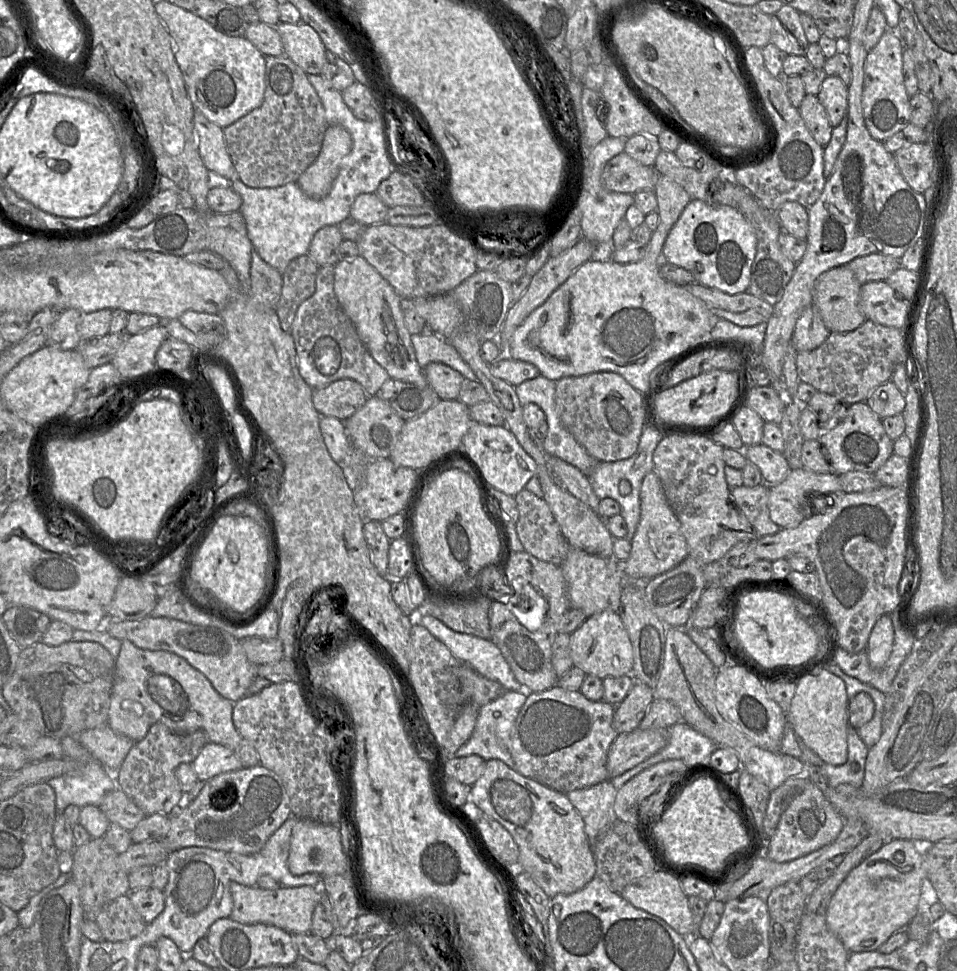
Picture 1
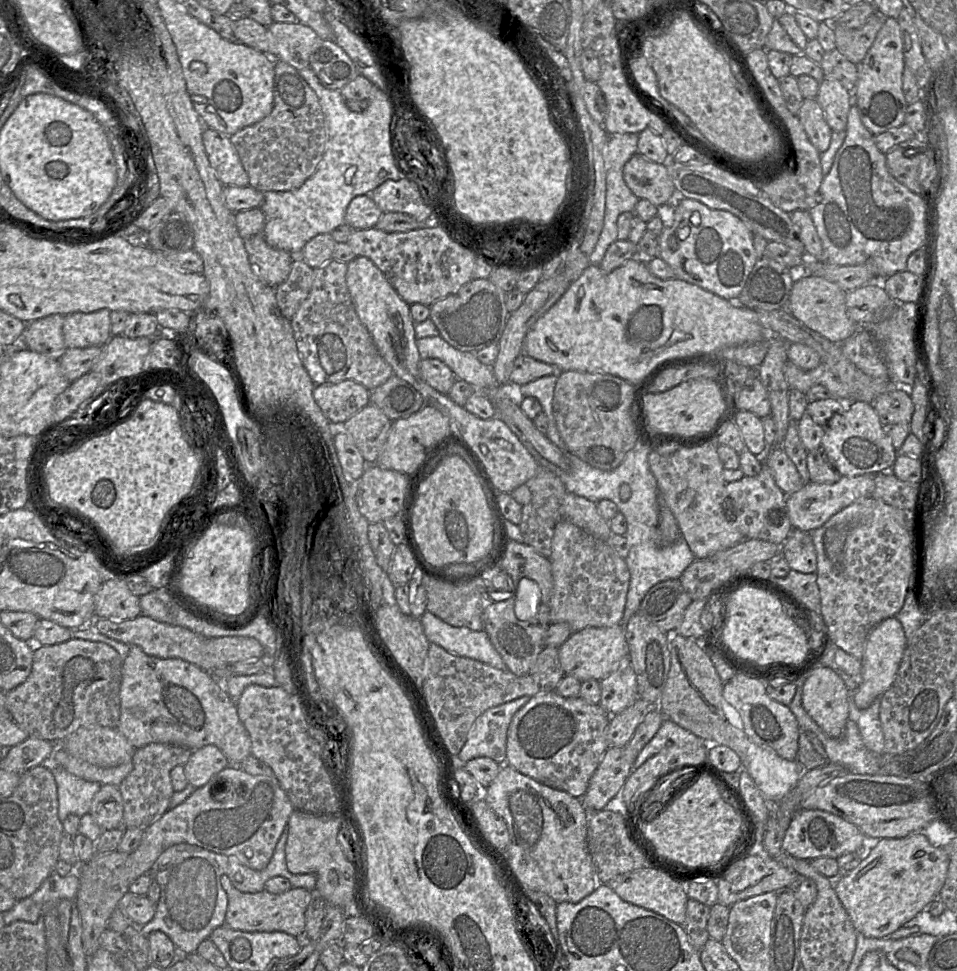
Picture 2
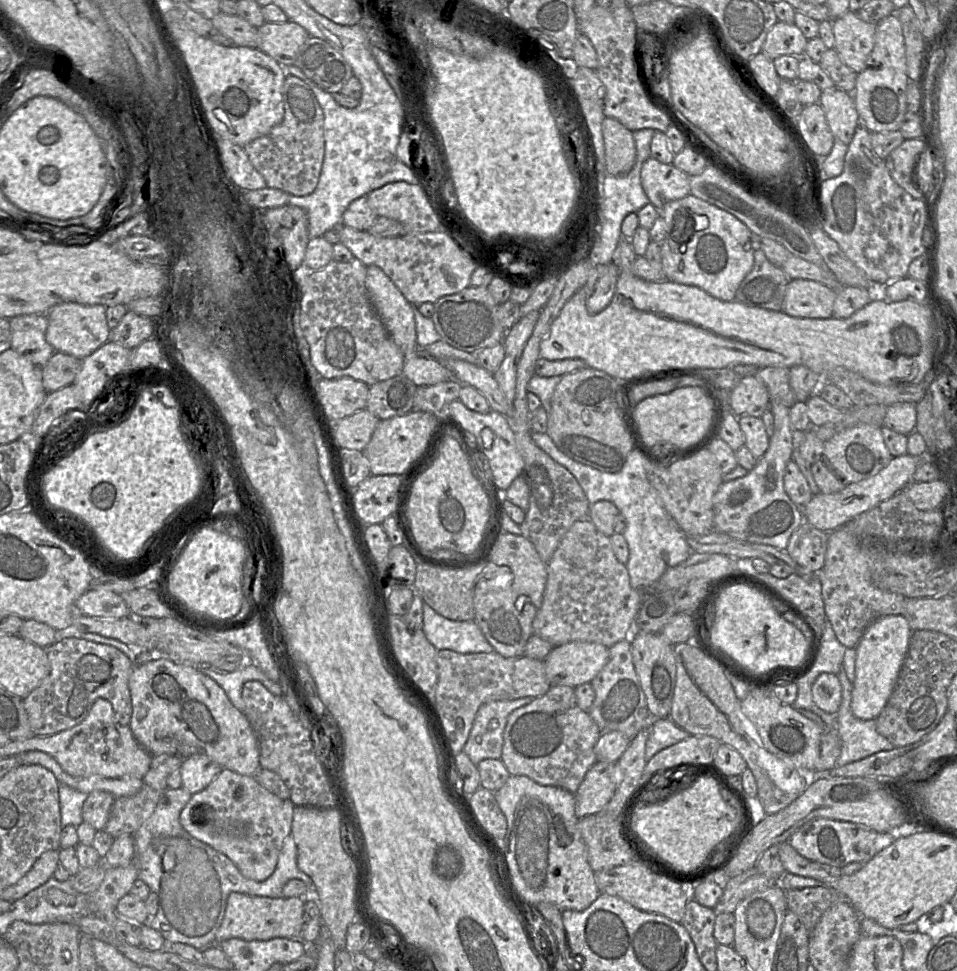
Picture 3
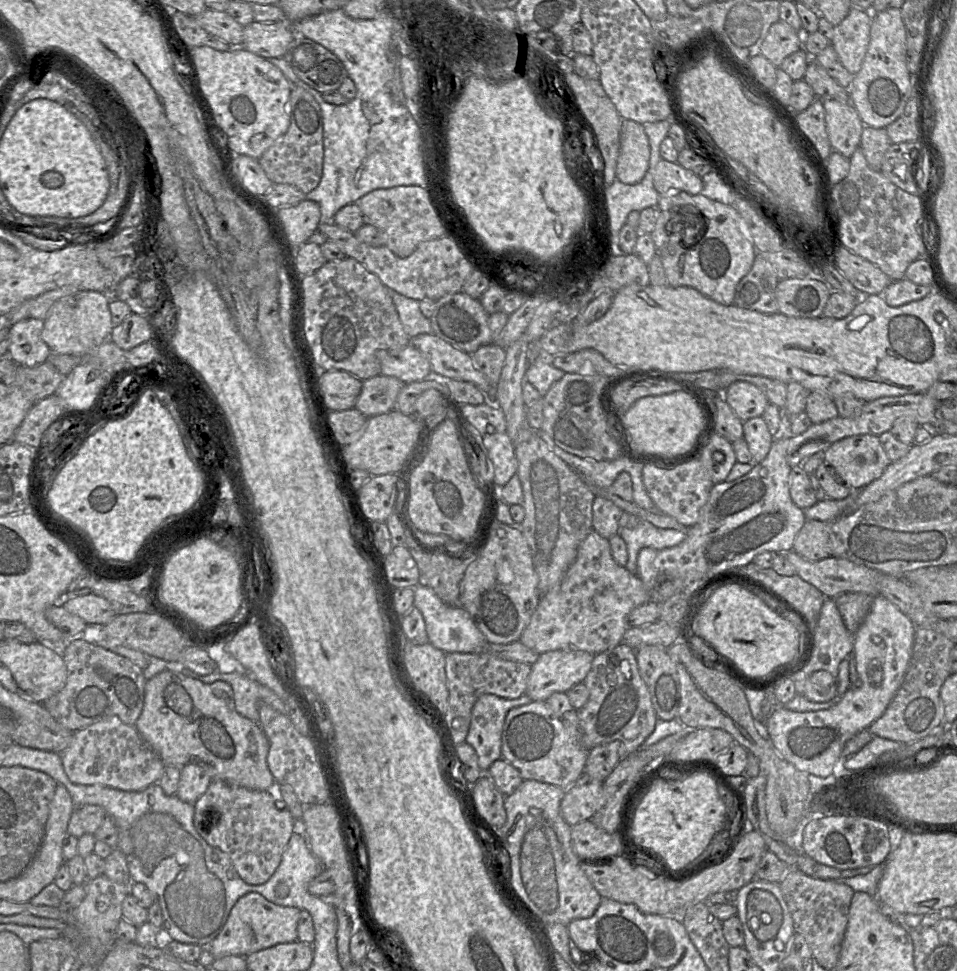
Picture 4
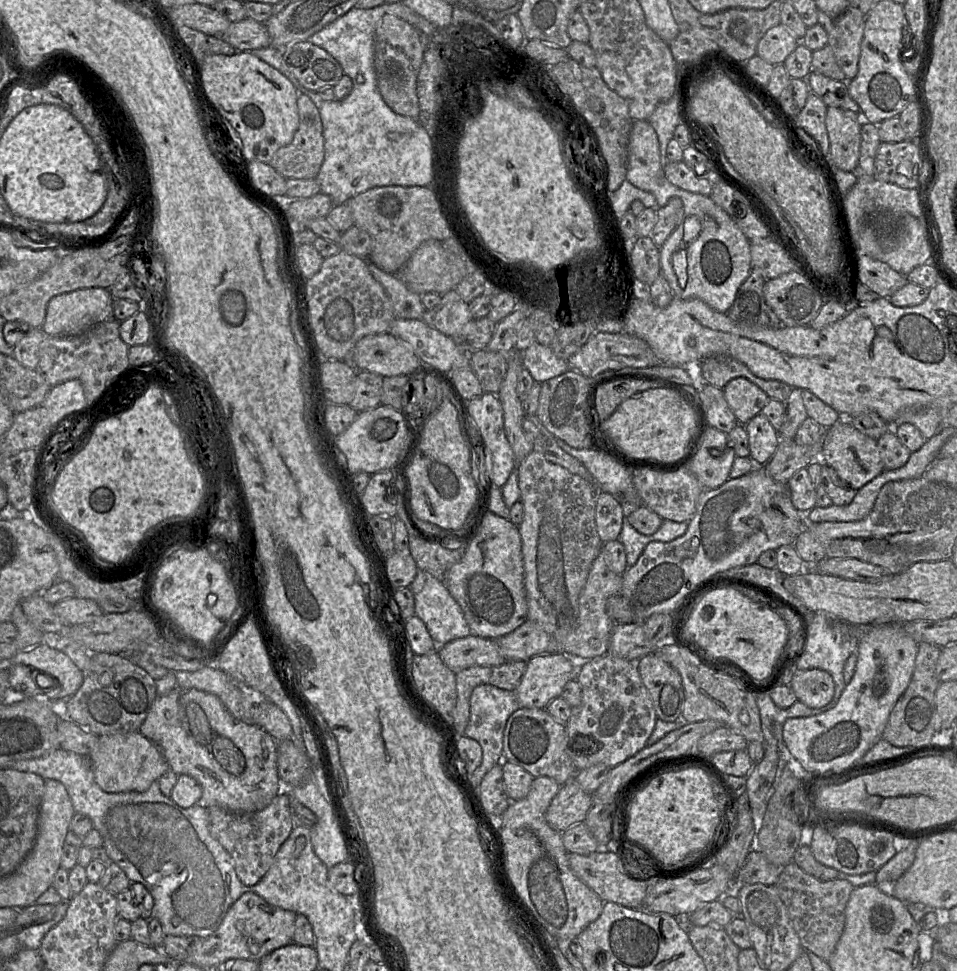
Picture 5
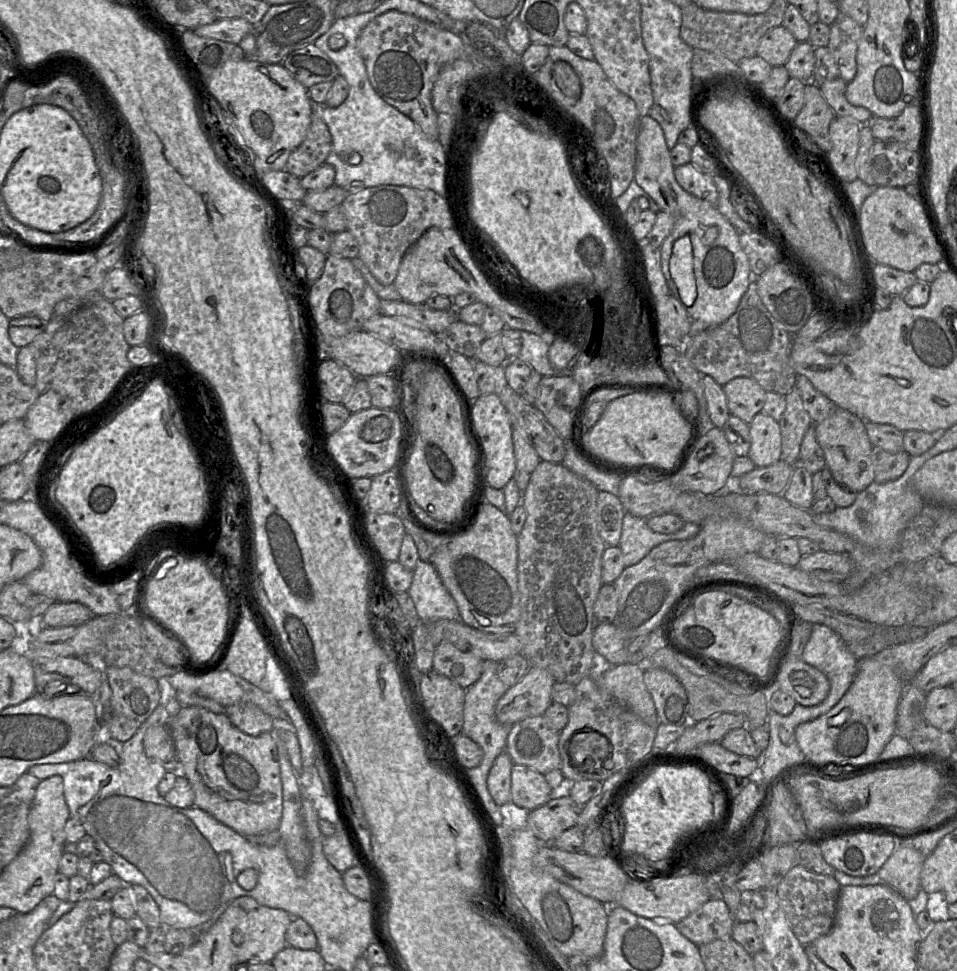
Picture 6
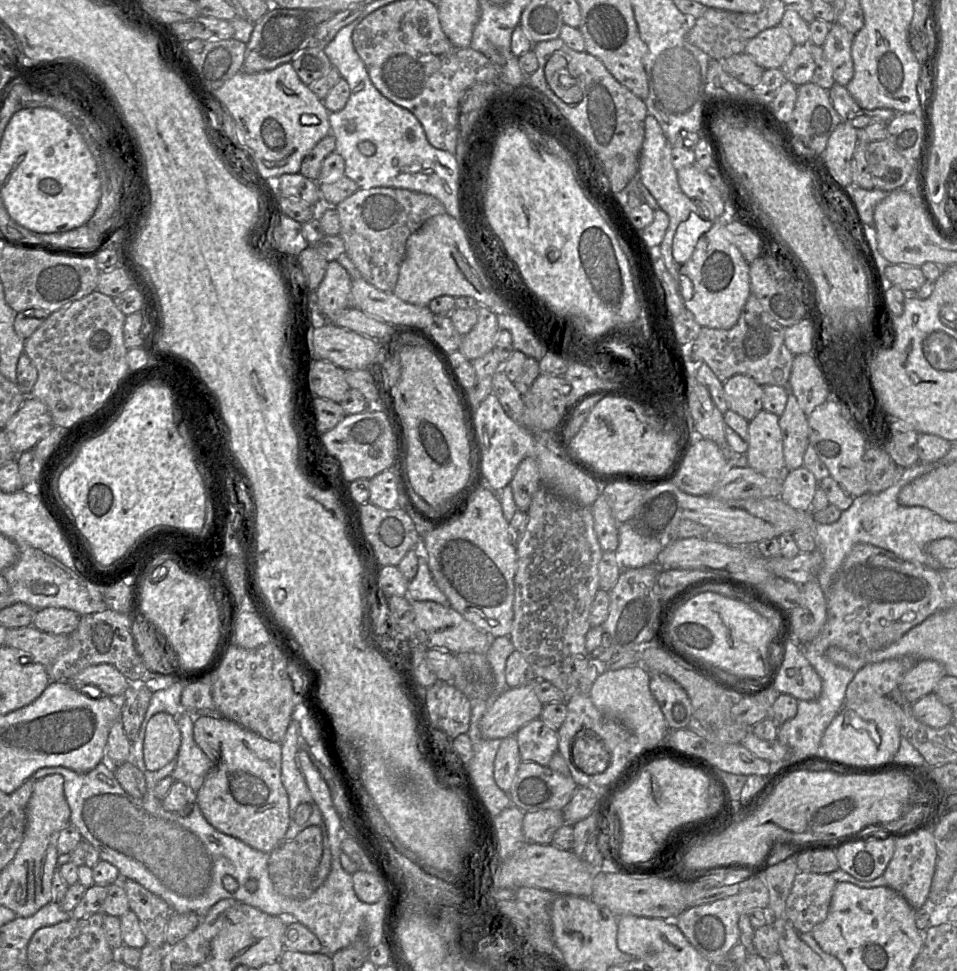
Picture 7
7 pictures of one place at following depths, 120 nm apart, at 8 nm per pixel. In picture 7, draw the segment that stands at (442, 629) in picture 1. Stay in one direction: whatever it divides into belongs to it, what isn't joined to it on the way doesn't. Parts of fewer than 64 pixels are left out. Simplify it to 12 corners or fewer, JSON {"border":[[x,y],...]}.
{"border":[[419,551],[418,570],[408,584],[411,601],[449,606]]}

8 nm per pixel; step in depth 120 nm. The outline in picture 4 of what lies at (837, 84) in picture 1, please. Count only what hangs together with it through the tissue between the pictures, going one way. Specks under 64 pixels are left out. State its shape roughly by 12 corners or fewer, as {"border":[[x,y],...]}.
{"border":[[822,100],[833,151],[849,158],[864,123],[851,103]]}

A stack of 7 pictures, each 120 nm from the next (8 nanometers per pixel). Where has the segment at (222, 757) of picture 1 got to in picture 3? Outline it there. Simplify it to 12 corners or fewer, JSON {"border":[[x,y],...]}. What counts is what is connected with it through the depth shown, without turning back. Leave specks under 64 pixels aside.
{"border":[[203,754],[183,759],[182,787],[204,790],[221,767]]}

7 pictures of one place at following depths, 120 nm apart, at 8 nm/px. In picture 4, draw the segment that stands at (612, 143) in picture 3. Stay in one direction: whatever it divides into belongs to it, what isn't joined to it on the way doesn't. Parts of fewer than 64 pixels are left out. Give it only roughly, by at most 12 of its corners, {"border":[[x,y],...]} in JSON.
{"border":[[623,119],[616,178],[637,184],[650,159],[642,124]]}

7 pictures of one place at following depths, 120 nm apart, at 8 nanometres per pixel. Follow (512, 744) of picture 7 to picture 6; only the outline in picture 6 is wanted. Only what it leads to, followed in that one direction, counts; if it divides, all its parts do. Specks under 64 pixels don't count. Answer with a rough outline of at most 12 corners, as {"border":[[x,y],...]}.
{"border":[[503,751],[488,774],[487,787],[498,806],[511,799],[514,762]]}

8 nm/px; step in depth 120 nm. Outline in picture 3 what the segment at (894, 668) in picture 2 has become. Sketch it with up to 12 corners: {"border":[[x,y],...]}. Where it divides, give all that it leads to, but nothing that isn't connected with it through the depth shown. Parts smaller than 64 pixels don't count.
{"border":[[901,614],[868,626],[855,647],[851,710],[879,716],[911,633]]}

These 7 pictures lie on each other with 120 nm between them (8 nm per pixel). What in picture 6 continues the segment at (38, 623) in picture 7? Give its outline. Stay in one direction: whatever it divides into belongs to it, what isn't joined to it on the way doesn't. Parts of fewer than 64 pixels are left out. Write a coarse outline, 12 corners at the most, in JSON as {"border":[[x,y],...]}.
{"border":[[54,602],[46,627],[78,626],[93,617],[78,602]]}

